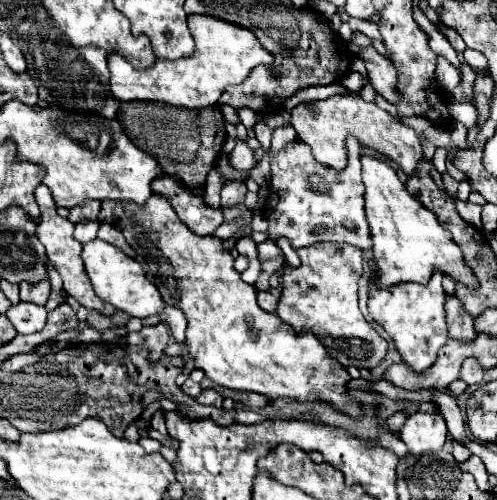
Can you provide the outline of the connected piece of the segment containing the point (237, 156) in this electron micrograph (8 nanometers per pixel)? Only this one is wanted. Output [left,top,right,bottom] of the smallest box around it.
[230,141,256,171]

